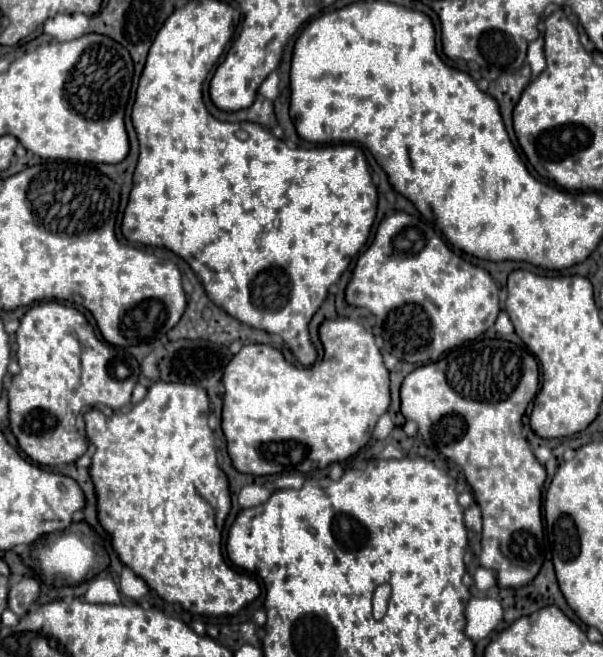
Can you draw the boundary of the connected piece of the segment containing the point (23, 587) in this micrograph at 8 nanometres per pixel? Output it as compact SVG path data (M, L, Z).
M22 578L18 584L14 584L8 592L8 608L16 616L24 616L26 610L36 602L40 594L40 586L34 578Z

